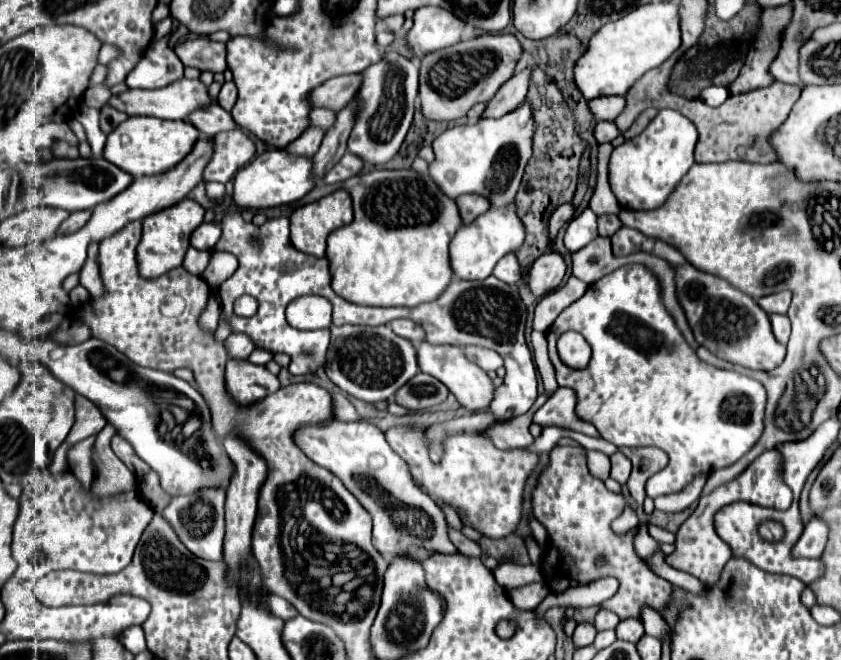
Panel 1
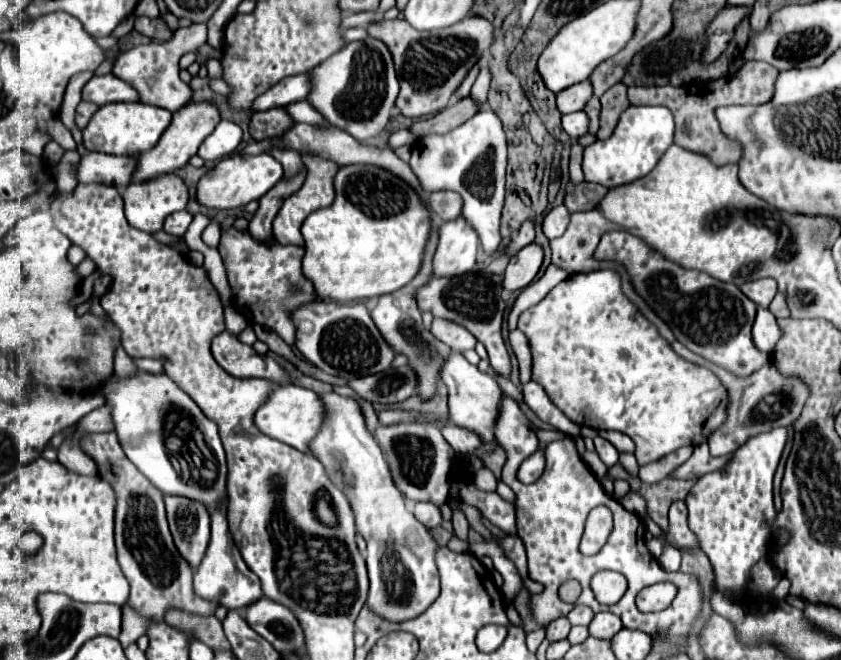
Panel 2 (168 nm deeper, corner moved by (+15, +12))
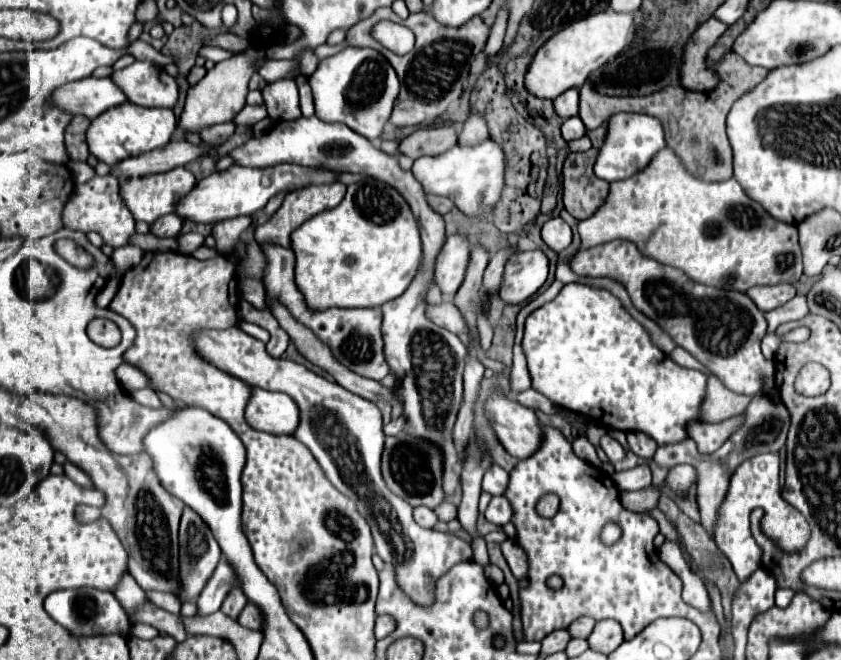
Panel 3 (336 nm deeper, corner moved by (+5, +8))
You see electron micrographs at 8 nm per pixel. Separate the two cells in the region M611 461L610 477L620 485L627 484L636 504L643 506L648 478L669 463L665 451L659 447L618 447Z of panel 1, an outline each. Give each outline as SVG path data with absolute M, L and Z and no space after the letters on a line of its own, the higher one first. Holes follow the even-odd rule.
M618 447L623 455L632 462L633 469L628 478L627 486L636 504L643 506L646 497L645 485L648 478L664 469L669 463L665 451L659 447Z
M621 451L613 453L609 459L611 461L610 477L620 485L627 484L633 469L632 462Z

